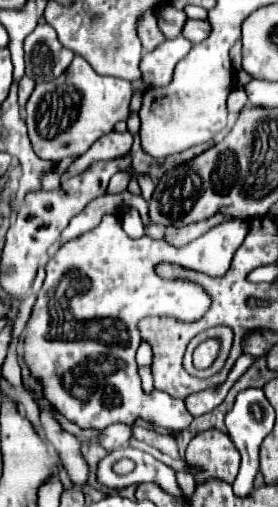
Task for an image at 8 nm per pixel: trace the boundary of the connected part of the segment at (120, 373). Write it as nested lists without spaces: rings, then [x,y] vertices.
[[[104,215],[98,227],[62,245],[46,265],[46,279],[28,321],[24,341],[26,365],[30,367],[32,377],[38,377],[42,381],[46,399],[52,403],[52,407],[82,429],[108,427],[112,423],[134,423],[136,419],[166,429],[186,429],[192,423],[192,417],[190,413],[186,413],[182,399],[173,398],[158,390],[144,393],[144,389],[140,387],[140,377],[136,371],[136,351],[140,345],[140,337],[136,325],[140,319],[148,316],[172,315],[182,321],[196,321],[210,307],[210,297],[204,293],[202,287],[194,283],[160,279],[154,267],[162,263],[162,259],[186,259],[188,269],[202,271],[210,277],[222,277],[230,267],[234,251],[242,245],[248,231],[250,221],[246,219],[224,221],[196,241],[178,249],[168,245],[166,241],[154,241],[150,237],[130,239],[122,231],[118,215]]]

